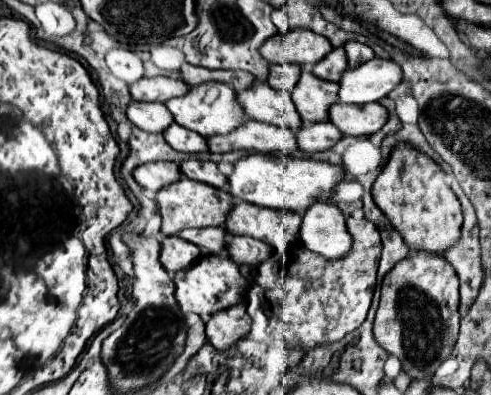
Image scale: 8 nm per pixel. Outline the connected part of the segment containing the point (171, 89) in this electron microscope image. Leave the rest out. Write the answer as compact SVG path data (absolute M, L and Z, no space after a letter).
M141 77L129 85L129 93L135 101L167 101L177 95L185 95L189 87L177 77Z

